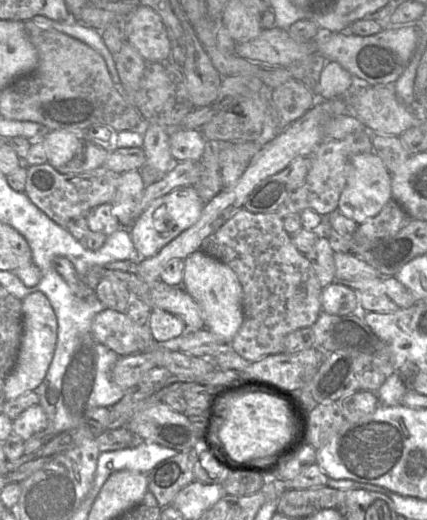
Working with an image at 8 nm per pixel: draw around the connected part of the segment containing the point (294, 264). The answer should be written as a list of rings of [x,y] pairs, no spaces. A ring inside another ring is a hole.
[[[242,208],[227,220],[216,232],[205,238],[201,244],[200,250],[228,265],[236,273],[241,283],[243,289],[243,324],[231,342],[231,349],[248,362],[255,362],[270,355],[283,353],[283,343],[287,335],[299,329],[312,327],[317,321],[322,312],[321,295],[323,288],[321,287],[308,259],[294,246],[291,235],[284,229],[283,218],[277,213],[252,213]]]

